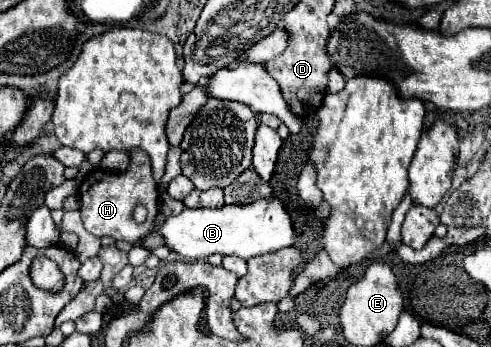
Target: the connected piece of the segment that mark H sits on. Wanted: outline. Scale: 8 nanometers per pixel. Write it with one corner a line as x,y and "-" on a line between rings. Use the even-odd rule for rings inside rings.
132,150
130,166
122,174
108,174
104,170
90,172
80,184
80,214
82,214
84,228
96,238
112,236
114,240
124,240
132,244
140,236
148,234
158,214
158,186
152,178
148,156
140,154
140,150
-
136,206
144,206
148,210
148,216
142,224
132,218

